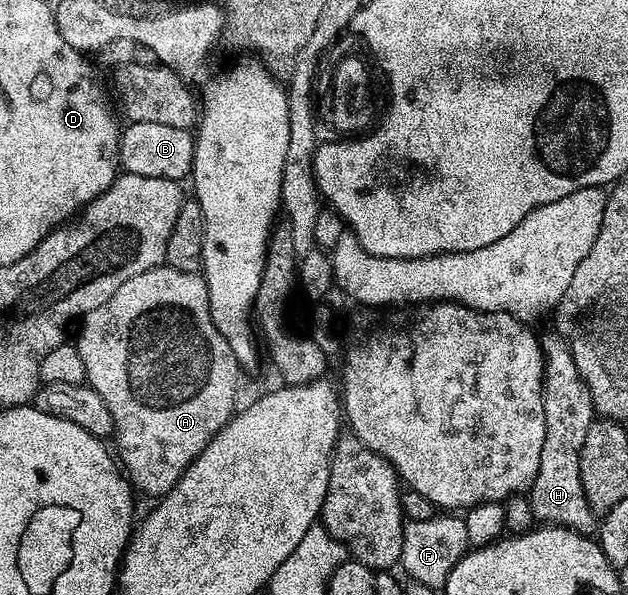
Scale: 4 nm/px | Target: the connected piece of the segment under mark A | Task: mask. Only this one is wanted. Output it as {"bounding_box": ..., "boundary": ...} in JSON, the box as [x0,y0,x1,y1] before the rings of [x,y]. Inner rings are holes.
{"bounding_box":[77,263,241,499],"boundary":[[[166,263],[153,267],[149,271],[141,271],[141,275],[133,275],[133,279],[125,279],[117,291],[113,291],[113,299],[109,303],[101,303],[93,311],[89,311],[81,318],[79,329],[79,341],[77,348],[81,355],[81,363],[85,363],[87,372],[86,384],[105,399],[105,407],[111,409],[111,414],[115,416],[117,422],[117,432],[114,434],[113,441],[119,444],[117,457],[129,478],[130,484],[136,490],[139,489],[147,497],[158,499],[164,497],[174,485],[181,479],[181,475],[205,451],[205,447],[231,420],[236,412],[235,396],[239,393],[239,373],[241,366],[239,360],[233,355],[233,347],[225,343],[225,335],[217,331],[217,323],[213,323],[213,315],[209,311],[209,291],[207,290],[207,280],[204,279],[202,272],[190,273],[189,271],[177,271],[172,265]]]}

